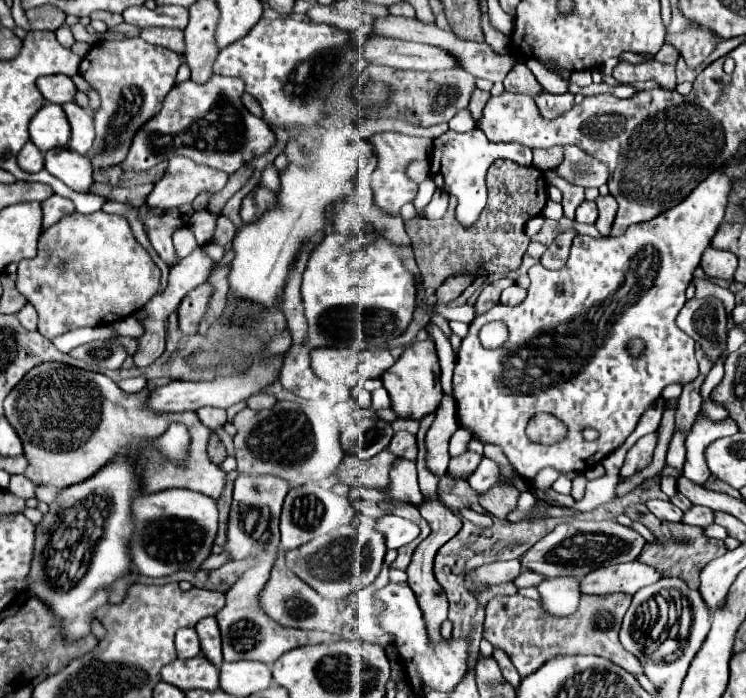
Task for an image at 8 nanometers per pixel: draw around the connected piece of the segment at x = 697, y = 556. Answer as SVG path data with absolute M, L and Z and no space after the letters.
M631 504L625 508L625 516L629 516L631 520L637 520L641 524L645 524L655 540L647 542L643 552L639 554L639 562L645 562L649 566L653 566L657 572L663 572L665 576L677 576L681 580L685 580L685 584L689 588L699 588L699 572L701 568L717 556L723 556L727 552L727 546L723 540L715 540L715 538L707 538L705 532L701 528L683 524L683 522L665 522L659 520L645 504Z

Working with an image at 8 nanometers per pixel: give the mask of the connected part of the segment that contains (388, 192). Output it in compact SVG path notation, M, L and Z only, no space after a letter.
M383 132L383 134L370 137L369 142L375 146L375 154L379 158L373 178L371 178L373 200L385 214L395 216L395 214L399 214L401 206L407 202L413 202L419 192L419 184L415 184L407 176L407 166L417 158L429 158L433 150L433 140L419 138L419 136L405 136L405 134L397 134L397 132Z

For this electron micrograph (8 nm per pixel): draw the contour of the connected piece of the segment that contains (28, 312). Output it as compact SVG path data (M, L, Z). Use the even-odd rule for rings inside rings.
M27 304L19 314L17 314L17 318L19 318L19 322L27 328L27 330L37 330L37 312L35 312L35 308L31 306L31 304Z

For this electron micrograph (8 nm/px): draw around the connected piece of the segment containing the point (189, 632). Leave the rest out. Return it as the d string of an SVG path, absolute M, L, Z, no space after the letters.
M179 628L175 634L175 648L179 658L193 658L197 656L199 650L199 638L193 628Z

